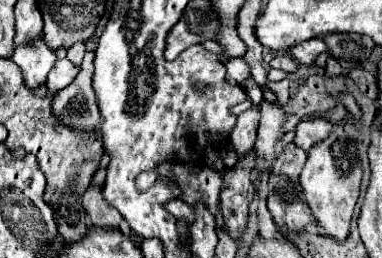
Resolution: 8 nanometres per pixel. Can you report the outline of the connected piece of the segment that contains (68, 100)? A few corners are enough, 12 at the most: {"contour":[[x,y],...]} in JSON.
{"contour":[[88,51],[76,79],[52,99],[52,115],[94,133],[100,111]]}

